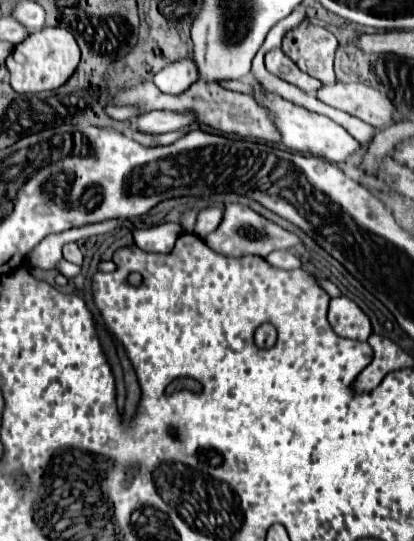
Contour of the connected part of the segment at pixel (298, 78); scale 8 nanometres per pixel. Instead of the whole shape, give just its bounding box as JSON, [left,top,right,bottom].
[264,49,324,93]

